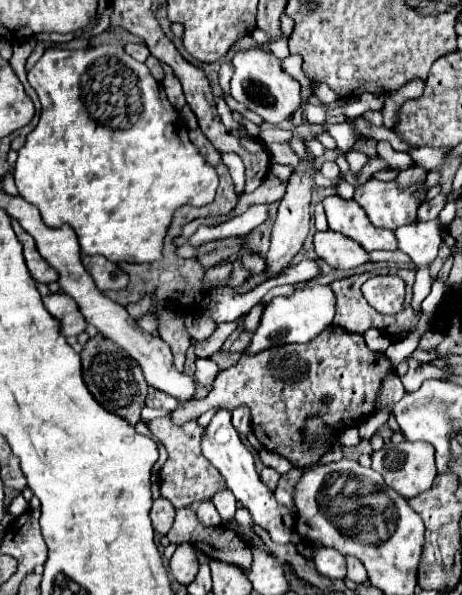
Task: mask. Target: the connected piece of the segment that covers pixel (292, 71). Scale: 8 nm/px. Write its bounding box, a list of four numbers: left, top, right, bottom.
[282,54,312,103]

